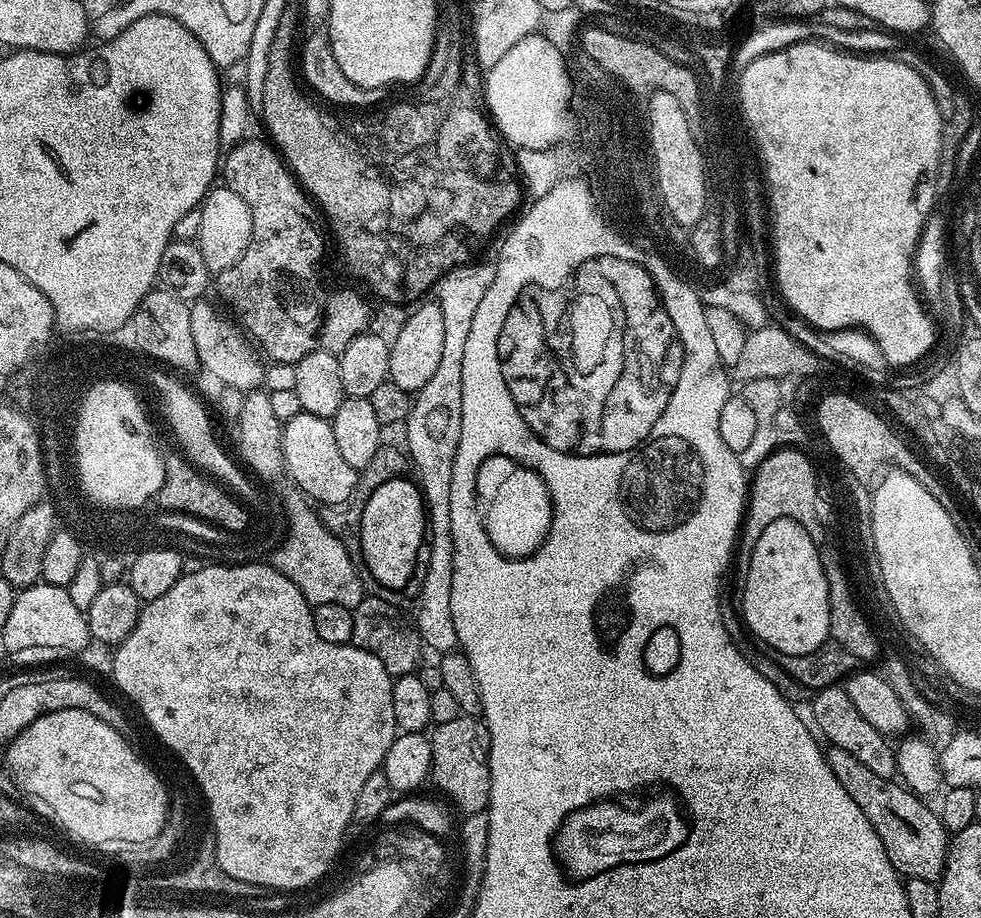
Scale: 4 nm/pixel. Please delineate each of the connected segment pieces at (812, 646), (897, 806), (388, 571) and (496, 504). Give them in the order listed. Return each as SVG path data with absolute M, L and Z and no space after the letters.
M796 520L770 522L770 526L762 530L746 568L742 620L749 633L752 631L762 643L780 652L781 657L810 654L829 643L827 574L819 550L805 528Z
M829 747L826 759L842 790L846 790L846 794L850 794L854 802L858 802L862 814L870 818L870 826L874 826L878 838L882 838L884 853L894 870L904 878L939 881L944 875L950 843L950 833L940 821L939 815L933 809L931 812L924 805L927 803L903 783L876 776L874 770L862 766L862 762L846 754L846 750Z
M408 478L389 480L386 484L375 485L374 490L367 493L364 512L360 515L360 556L371 579L377 580L383 588L407 589L416 559L419 556L421 559L425 540L424 498L413 481L411 484Z
M516 468L498 486L484 525L491 544L508 559L531 556L543 544L552 524L552 500L544 480L535 469Z

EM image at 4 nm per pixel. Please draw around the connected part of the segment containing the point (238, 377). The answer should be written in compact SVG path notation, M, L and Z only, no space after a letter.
M193 303L190 314L190 330L194 334L199 367L213 373L219 381L236 387L244 394L259 389L263 385L260 383L264 380L265 364L261 353L253 347L249 337L245 335L235 319L227 315L224 317L214 305L204 303Z

